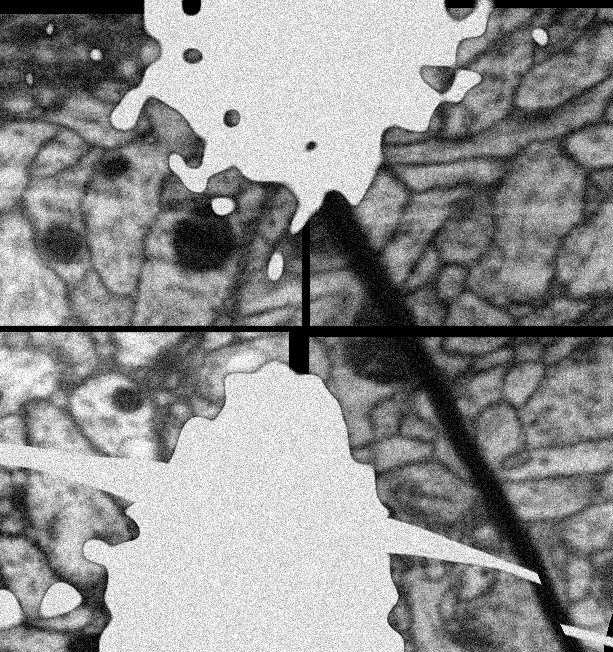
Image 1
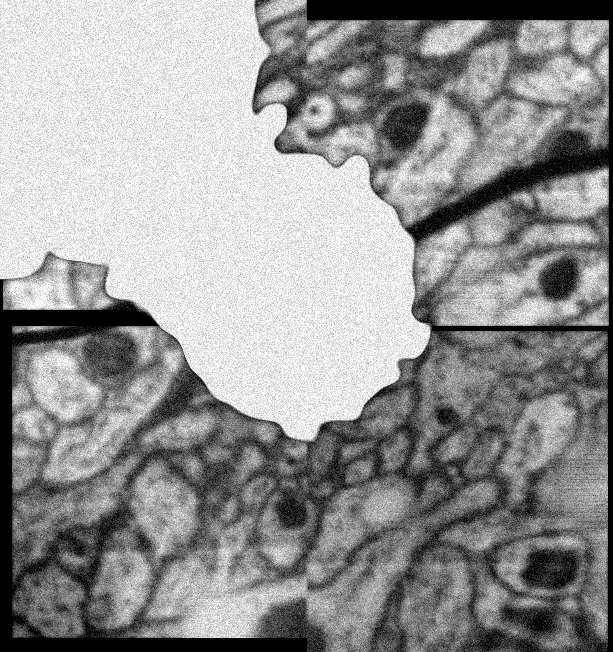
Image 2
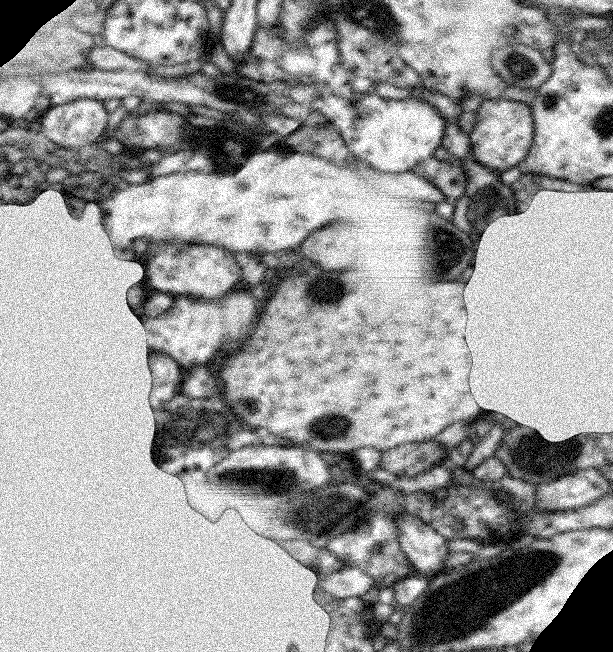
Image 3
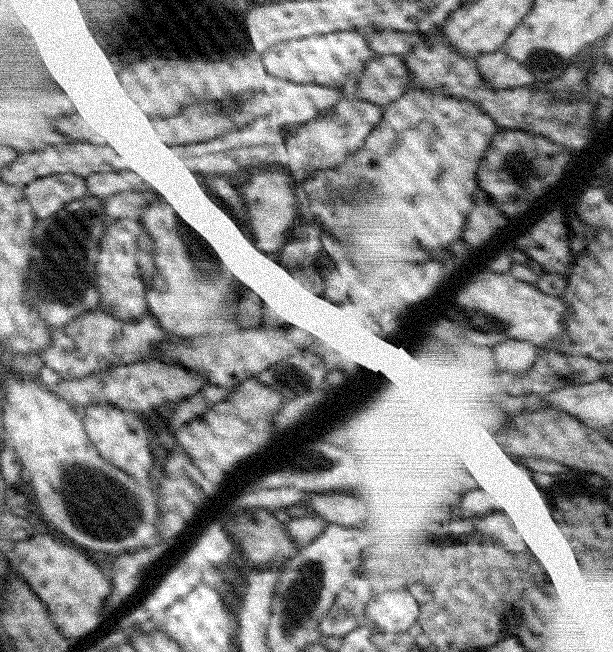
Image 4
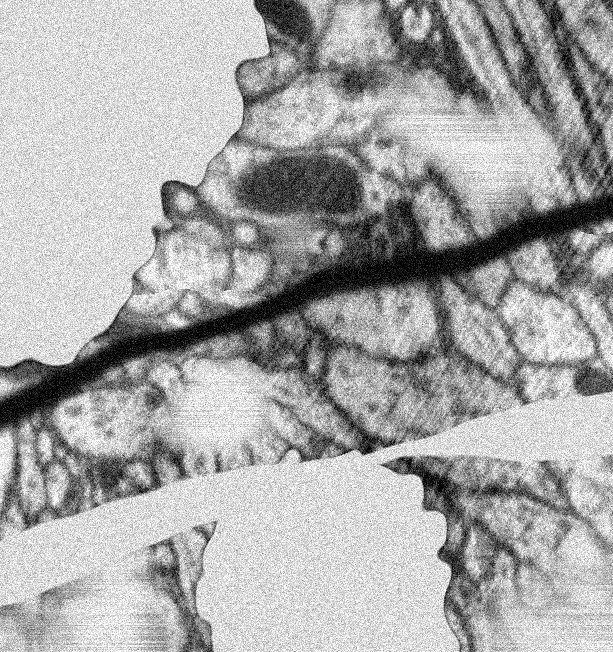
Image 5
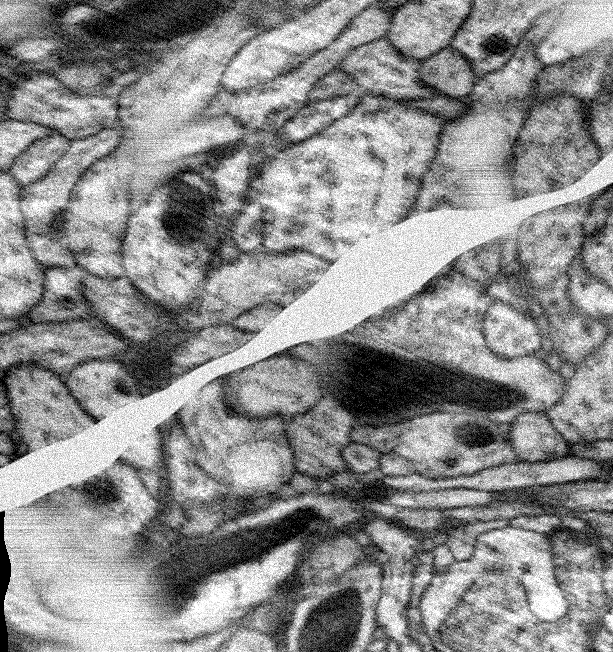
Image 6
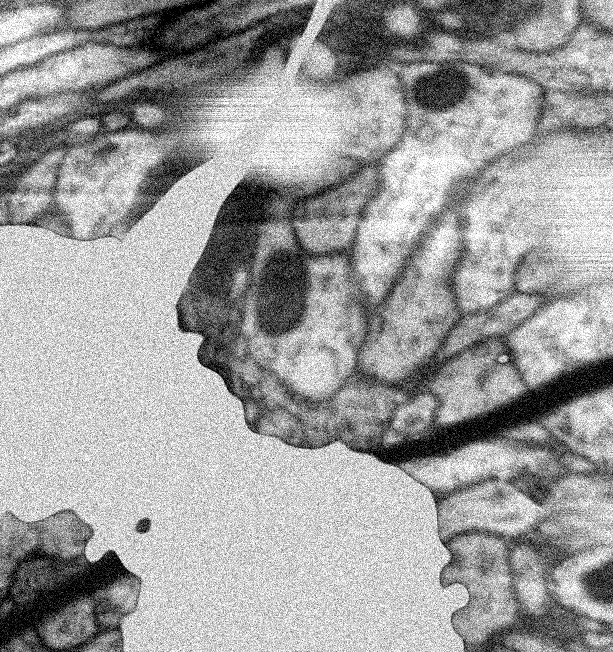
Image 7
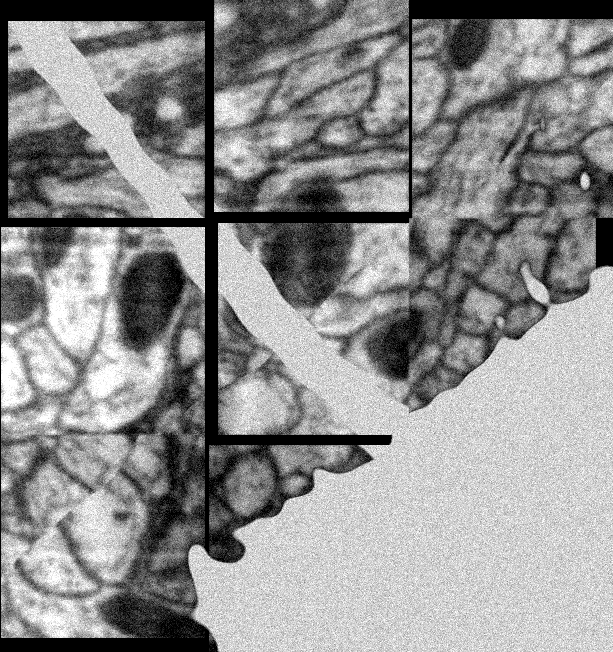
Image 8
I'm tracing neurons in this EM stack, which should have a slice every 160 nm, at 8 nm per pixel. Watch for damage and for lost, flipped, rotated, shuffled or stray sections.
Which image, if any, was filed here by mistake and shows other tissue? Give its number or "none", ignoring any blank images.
3

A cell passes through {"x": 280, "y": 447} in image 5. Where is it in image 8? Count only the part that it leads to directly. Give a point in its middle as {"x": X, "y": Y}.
{"x": 518, "y": 319}

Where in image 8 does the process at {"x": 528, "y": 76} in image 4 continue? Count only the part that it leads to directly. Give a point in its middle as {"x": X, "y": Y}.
{"x": 421, "y": 155}

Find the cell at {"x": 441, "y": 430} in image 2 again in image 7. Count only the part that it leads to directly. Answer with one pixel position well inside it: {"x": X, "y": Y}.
{"x": 473, "y": 388}

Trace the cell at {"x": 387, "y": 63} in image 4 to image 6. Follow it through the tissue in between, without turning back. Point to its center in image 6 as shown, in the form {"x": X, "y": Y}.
{"x": 337, "y": 83}

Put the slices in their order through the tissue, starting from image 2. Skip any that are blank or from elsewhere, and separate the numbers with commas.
2, 7, 5, 8, 1, 6, 4

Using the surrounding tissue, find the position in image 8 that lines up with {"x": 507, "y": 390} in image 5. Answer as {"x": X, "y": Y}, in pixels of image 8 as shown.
{"x": 441, "y": 163}

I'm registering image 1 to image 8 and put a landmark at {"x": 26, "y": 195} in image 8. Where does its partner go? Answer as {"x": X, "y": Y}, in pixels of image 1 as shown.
{"x": 60, "y": 135}

